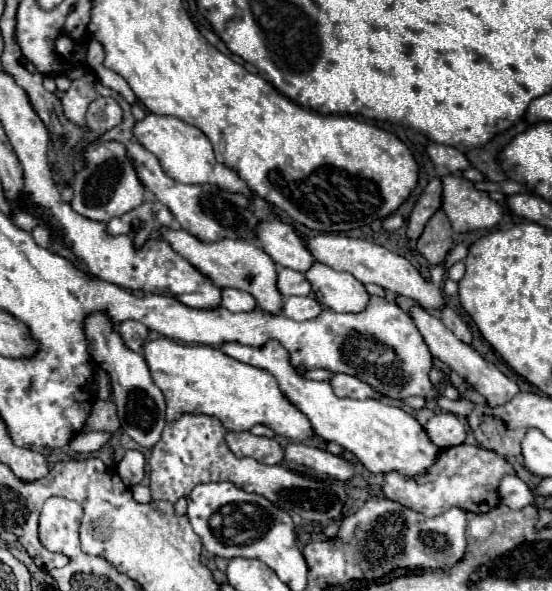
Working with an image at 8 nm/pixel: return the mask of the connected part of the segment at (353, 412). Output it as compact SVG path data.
M224 343L220 345L220 351L242 363L270 371L278 379L284 395L310 419L316 435L326 441L336 441L346 451L354 453L370 473L386 475L396 471L406 479L414 479L436 463L440 447L430 441L426 429L410 413L380 399L340 399L328 383L306 381L288 363L288 351L284 351L280 343L268 343L264 351L256 351L256 347L244 347L240 343Z

